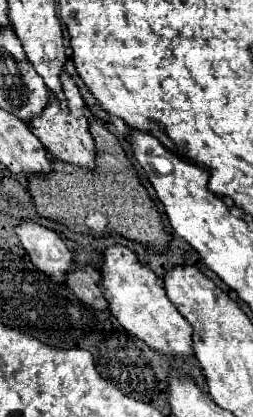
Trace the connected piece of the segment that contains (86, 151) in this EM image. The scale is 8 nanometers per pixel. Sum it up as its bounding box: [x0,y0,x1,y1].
[29,86,95,170]

